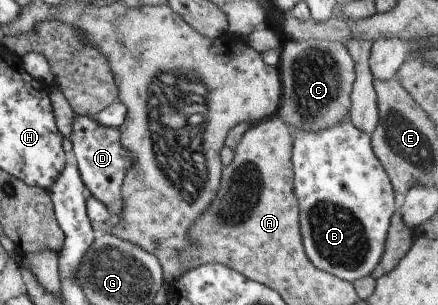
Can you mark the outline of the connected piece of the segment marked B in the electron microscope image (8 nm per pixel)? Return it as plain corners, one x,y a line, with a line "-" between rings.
340,120
331,127
326,127
322,130
296,130
290,129
291,133
291,171
293,172
292,179
292,194
295,198
297,209
299,210
299,235
301,236
301,245
306,255
306,258
318,270
324,271
329,275
335,276
341,281
352,284
355,280
362,278
372,272
372,269
378,264
381,254
383,253
384,243
386,240
387,230
391,216
395,209
393,201
393,189
389,183
389,178
382,170
380,163
374,156
371,138
365,132
357,129
349,123
348,120

